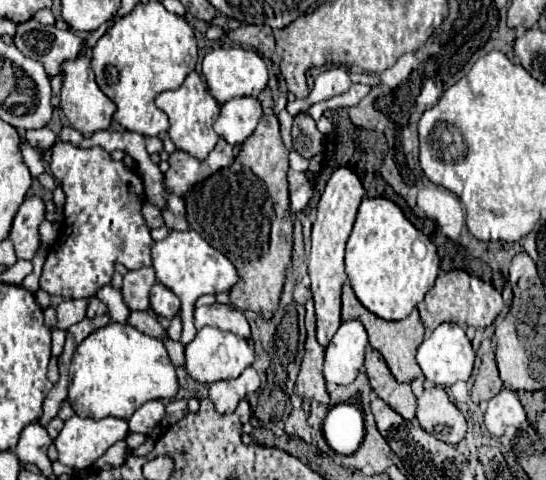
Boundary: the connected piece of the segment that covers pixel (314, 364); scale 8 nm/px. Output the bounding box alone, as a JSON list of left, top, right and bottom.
[294,300,328,404]

